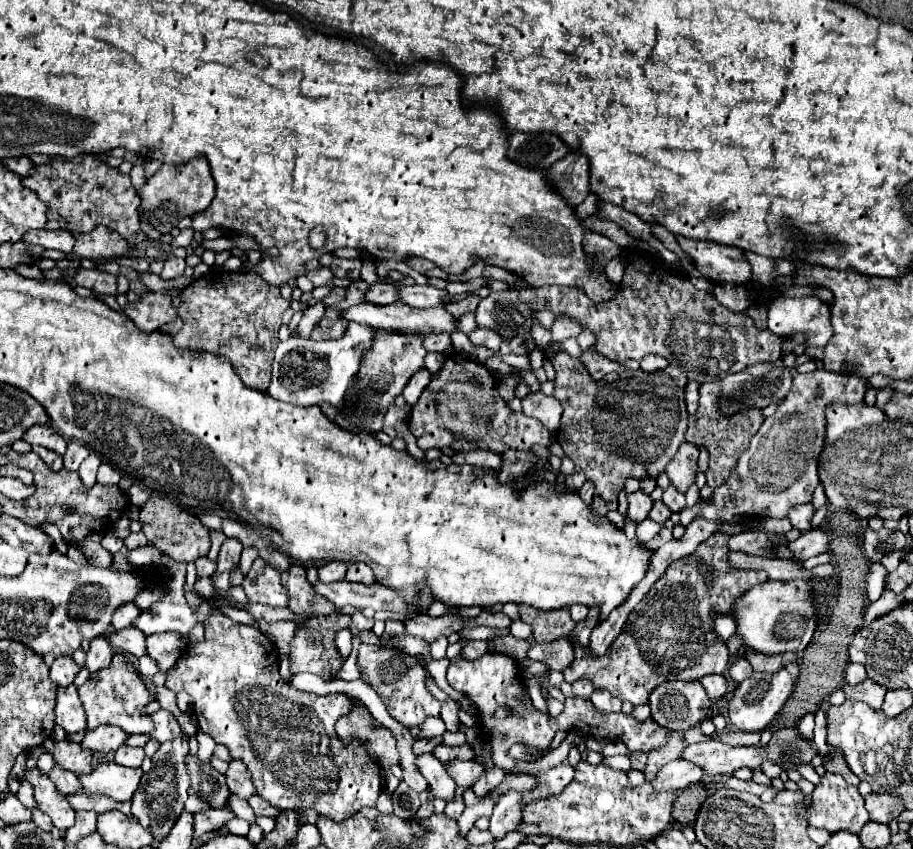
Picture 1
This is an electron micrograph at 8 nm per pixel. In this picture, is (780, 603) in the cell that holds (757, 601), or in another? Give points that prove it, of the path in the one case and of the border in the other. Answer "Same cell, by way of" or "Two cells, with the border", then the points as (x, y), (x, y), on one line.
Same cell, by way of (769, 609)

